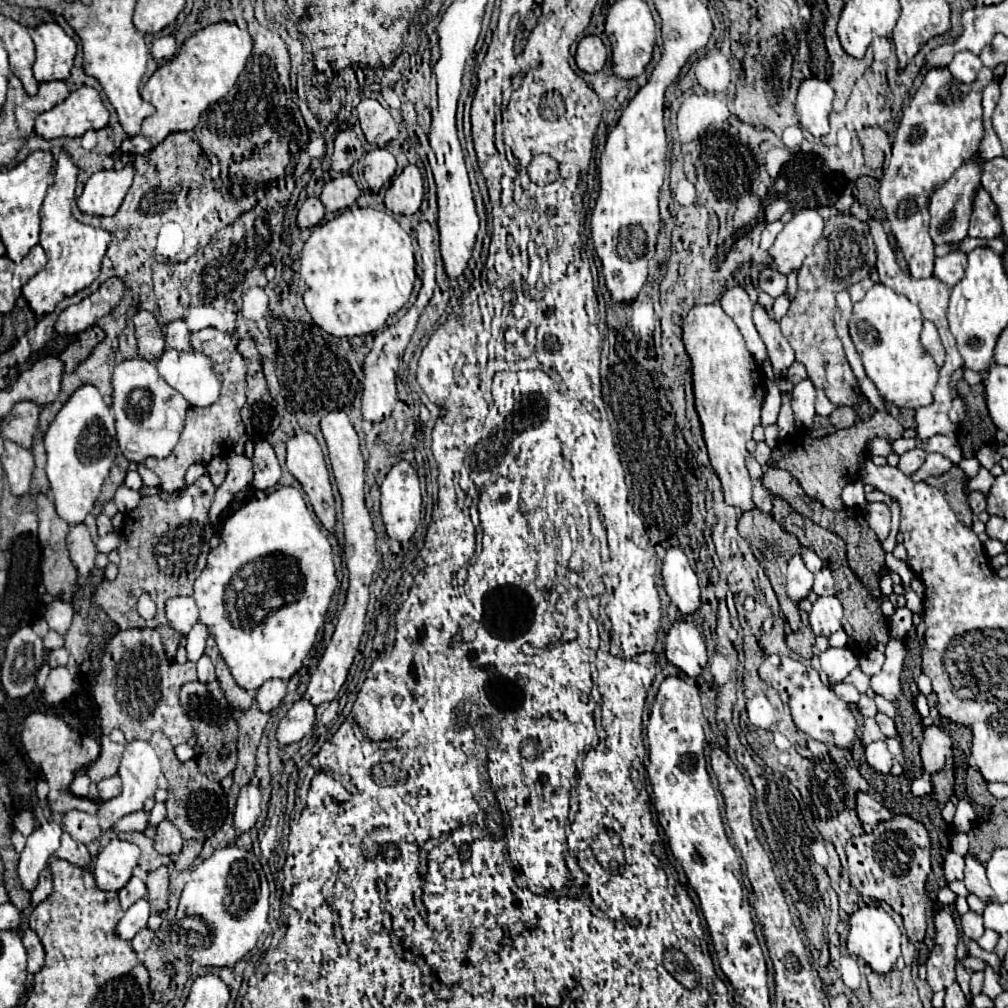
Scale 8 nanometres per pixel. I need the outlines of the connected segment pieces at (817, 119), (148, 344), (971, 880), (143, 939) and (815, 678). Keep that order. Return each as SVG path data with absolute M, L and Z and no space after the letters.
M816 77L804 79L796 97L796 115L802 129L810 131L814 137L824 137L828 133L832 99L834 89L828 85L828 81L820 81Z
M138 311L134 317L134 327L140 355L148 361L156 361L166 347L166 337L156 317L150 311Z
M966 855L964 859L966 859L966 867L964 867L964 885L966 885L966 889L988 903L990 895L992 895L992 889L990 889L988 879L986 879L984 865L978 859L974 859L972 855Z
M144 927L134 939L132 939L132 947L136 953L144 953L150 945L152 945L152 939L154 939L154 931L150 931L148 927Z
M768 655L762 661L758 675L762 681L772 685L780 693L784 703L788 703L788 707L792 711L792 719L800 731L804 731L806 735L810 735L812 739L816 739L820 743L828 743L838 749L852 749L852 745L858 739L856 737L856 729L858 729L856 717L854 717L850 705L820 681L820 675L816 669L812 669L810 665L804 665L802 661L796 661L792 657Z

